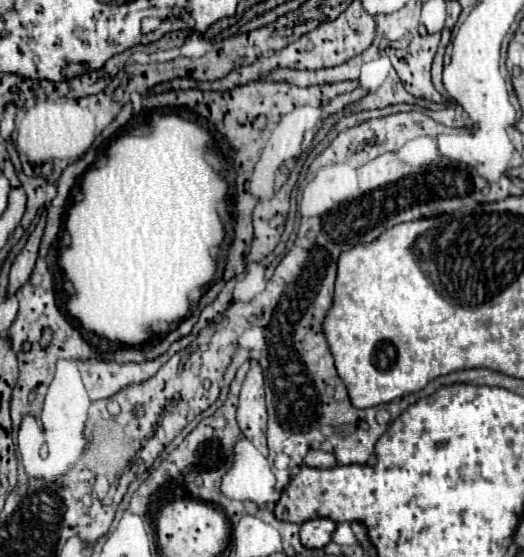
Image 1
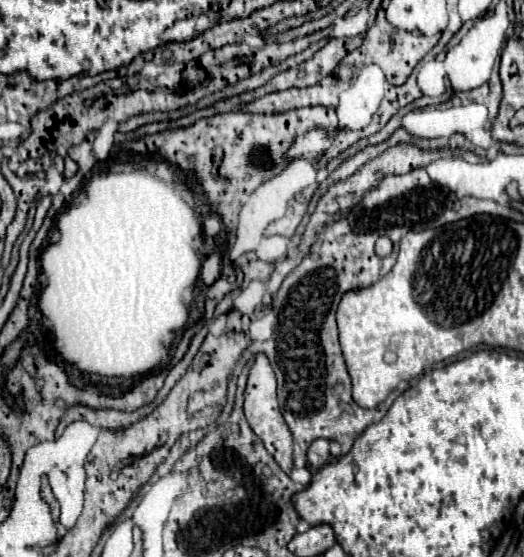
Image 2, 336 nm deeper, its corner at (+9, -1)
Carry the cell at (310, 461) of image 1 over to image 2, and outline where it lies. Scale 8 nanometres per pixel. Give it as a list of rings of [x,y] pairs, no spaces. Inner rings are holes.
[[[316,439],[308,449],[308,461],[312,469],[320,469],[330,459],[330,441],[328,439]]]

